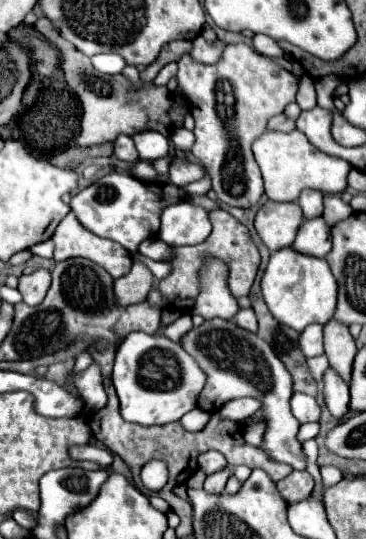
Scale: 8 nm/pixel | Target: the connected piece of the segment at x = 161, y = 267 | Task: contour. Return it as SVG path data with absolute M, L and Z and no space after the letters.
M133 254L133 258L137 258L139 262L143 262L149 270L151 270L151 274L159 280L159 278L165 278L165 274L169 274L169 264L167 262L155 262L155 260L149 260L149 258L145 258L143 254Z

